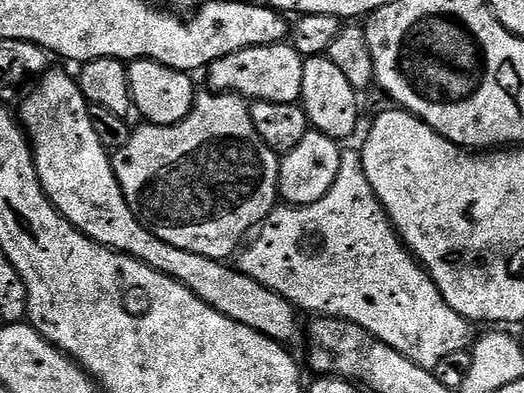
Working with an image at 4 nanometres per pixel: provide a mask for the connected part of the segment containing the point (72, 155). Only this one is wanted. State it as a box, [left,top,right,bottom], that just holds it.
[17,66,305,346]

